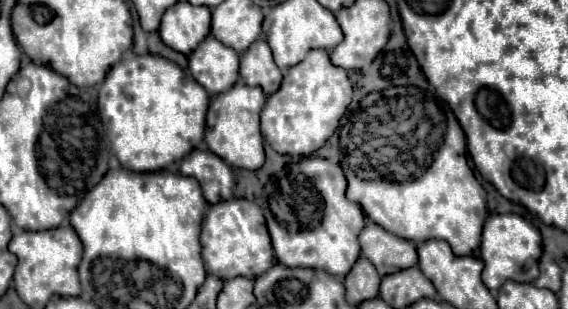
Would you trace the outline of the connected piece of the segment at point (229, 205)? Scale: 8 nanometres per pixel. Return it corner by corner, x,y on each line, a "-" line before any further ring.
230,199
212,205
202,223
200,245
202,245
202,257
210,273
214,273
220,279
232,279
238,275
254,279
266,269
270,269
274,259
264,215
260,207
248,199

